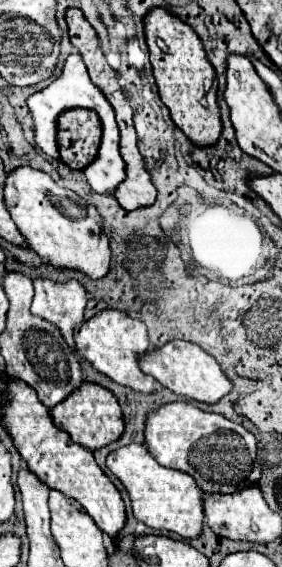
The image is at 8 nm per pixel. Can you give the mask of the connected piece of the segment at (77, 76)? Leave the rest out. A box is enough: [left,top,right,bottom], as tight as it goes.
[27,53,119,149]

